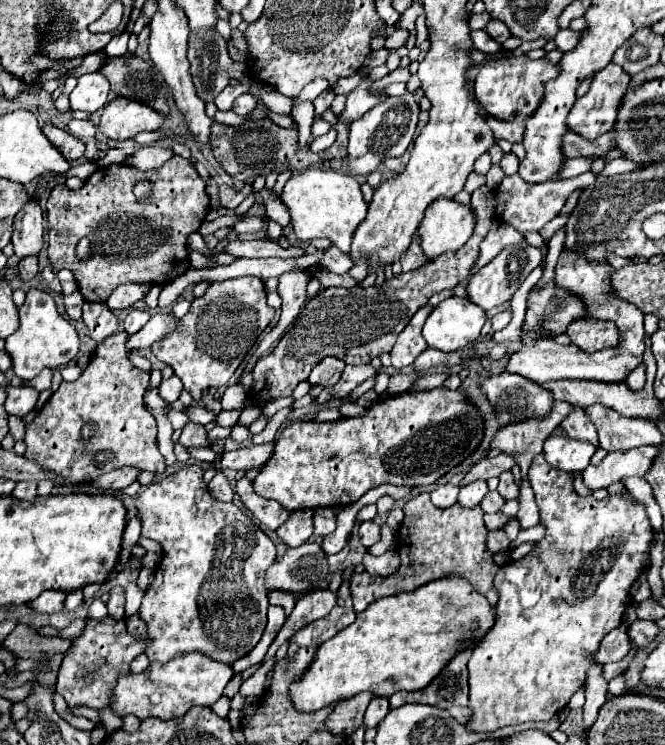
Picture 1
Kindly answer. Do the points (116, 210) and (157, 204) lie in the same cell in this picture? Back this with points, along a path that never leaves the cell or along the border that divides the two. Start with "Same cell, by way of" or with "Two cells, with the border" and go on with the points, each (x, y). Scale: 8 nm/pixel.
Same cell, by way of (137, 208)

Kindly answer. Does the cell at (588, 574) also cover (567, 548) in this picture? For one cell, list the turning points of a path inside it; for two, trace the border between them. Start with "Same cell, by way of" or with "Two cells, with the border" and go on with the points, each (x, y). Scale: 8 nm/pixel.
Same cell, by way of (570, 559)

